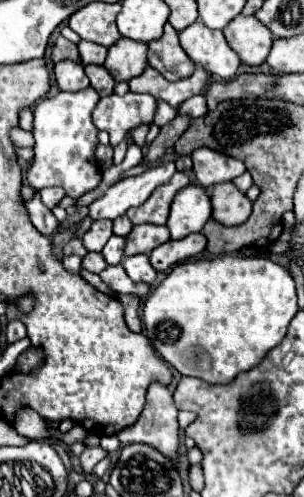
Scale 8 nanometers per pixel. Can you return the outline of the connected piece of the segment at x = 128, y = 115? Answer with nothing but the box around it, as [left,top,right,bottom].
[92,94,156,148]

